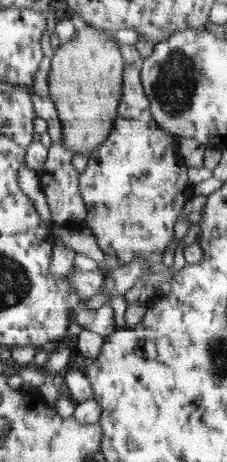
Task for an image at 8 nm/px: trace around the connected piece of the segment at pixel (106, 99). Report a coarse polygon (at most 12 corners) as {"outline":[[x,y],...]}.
{"outline":[[86,23],[48,73],[64,146],[89,157],[114,128],[127,63]]}

